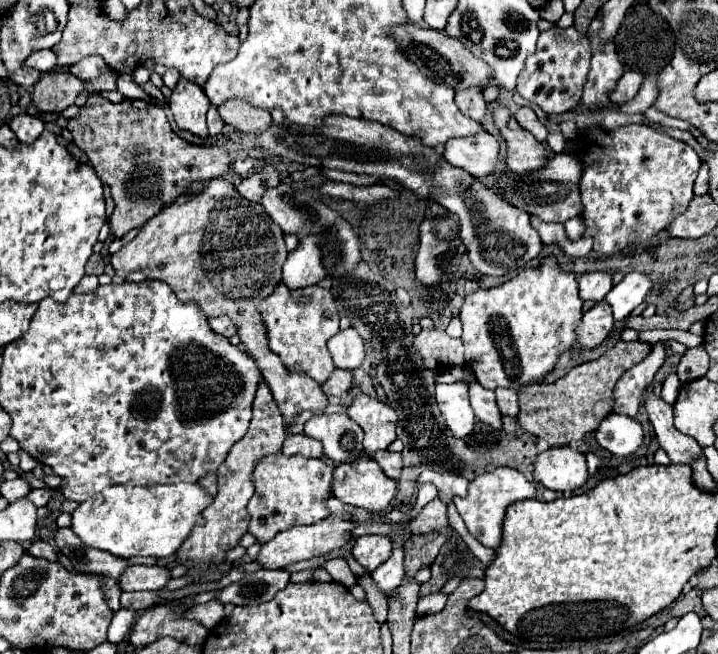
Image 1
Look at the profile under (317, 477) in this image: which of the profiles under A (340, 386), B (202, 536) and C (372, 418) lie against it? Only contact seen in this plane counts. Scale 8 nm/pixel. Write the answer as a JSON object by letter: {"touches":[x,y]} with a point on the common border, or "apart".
{"A":"apart","B":{"touches":[254,487]},"C":"apart"}

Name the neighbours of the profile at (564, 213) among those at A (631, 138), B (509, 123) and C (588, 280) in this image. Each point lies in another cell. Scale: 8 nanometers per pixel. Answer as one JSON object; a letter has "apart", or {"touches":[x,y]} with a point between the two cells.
{"A":{"touches":[579,181]},"B":{"touches":[529,171]},"C":"apart"}

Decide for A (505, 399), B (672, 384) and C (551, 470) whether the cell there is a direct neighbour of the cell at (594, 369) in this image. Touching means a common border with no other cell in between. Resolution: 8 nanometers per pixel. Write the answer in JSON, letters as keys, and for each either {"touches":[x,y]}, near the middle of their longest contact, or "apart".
{"A":{"touches":[518,402]},"B":"apart","C":{"touches":[563,445]}}

